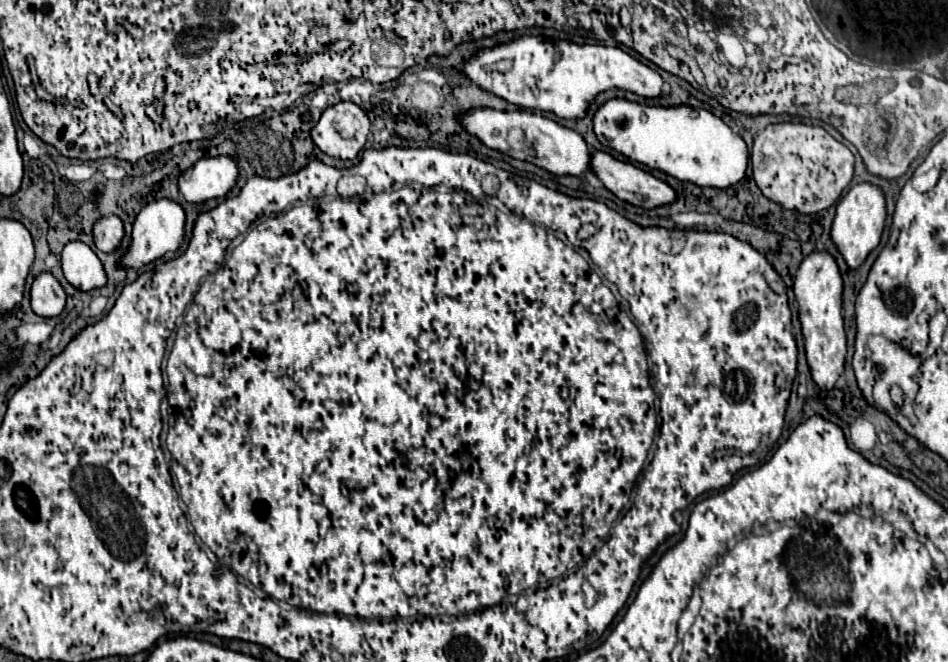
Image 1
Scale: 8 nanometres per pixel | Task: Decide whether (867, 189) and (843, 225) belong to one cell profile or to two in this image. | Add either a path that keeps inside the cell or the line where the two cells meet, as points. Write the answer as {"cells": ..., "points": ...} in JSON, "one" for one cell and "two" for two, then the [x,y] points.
{"cells":"one","points":[[852,194]]}

